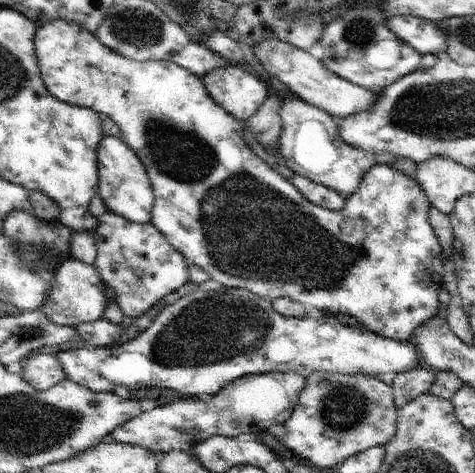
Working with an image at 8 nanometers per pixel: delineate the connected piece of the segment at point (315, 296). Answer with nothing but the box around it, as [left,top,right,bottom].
[35,19,445,343]

